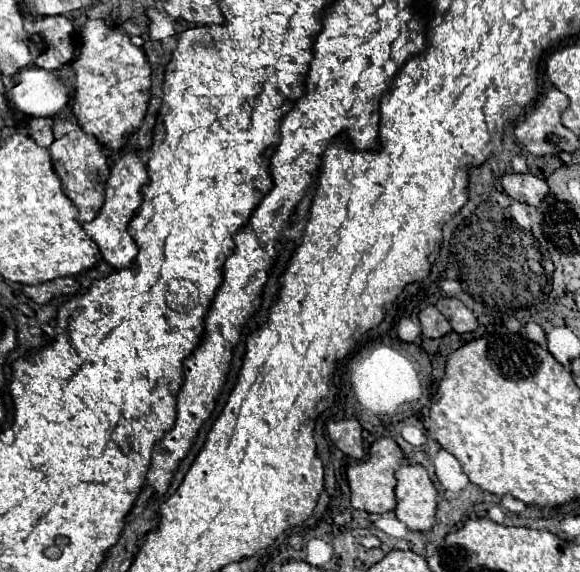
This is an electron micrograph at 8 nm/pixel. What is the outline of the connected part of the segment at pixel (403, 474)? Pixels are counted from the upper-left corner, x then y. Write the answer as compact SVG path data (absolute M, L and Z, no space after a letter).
M404 464L396 472L396 516L410 530L430 530L436 516L438 490L422 464Z

